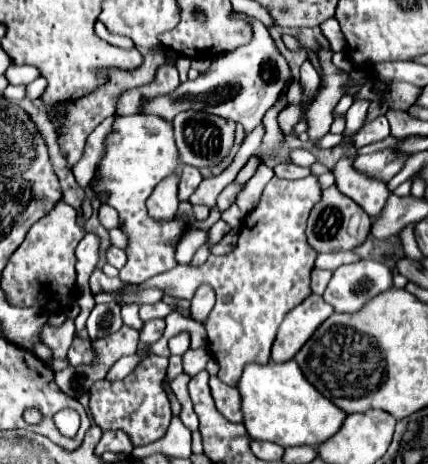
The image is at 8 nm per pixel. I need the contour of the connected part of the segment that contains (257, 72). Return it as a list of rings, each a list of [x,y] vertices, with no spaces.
[[[253,20],[253,30],[255,30],[255,34],[249,44],[239,46],[231,52],[217,54],[211,60],[211,66],[207,68],[207,72],[203,72],[195,82],[191,82],[191,80],[183,82],[173,94],[159,96],[159,98],[151,100],[145,106],[145,114],[165,116],[165,120],[171,122],[177,112],[181,112],[185,108],[199,108],[199,110],[229,118],[243,126],[245,136],[251,134],[253,128],[259,126],[263,114],[273,106],[273,102],[279,98],[279,94],[293,80],[291,68],[289,68],[285,56],[273,44],[269,30],[259,20]]]

